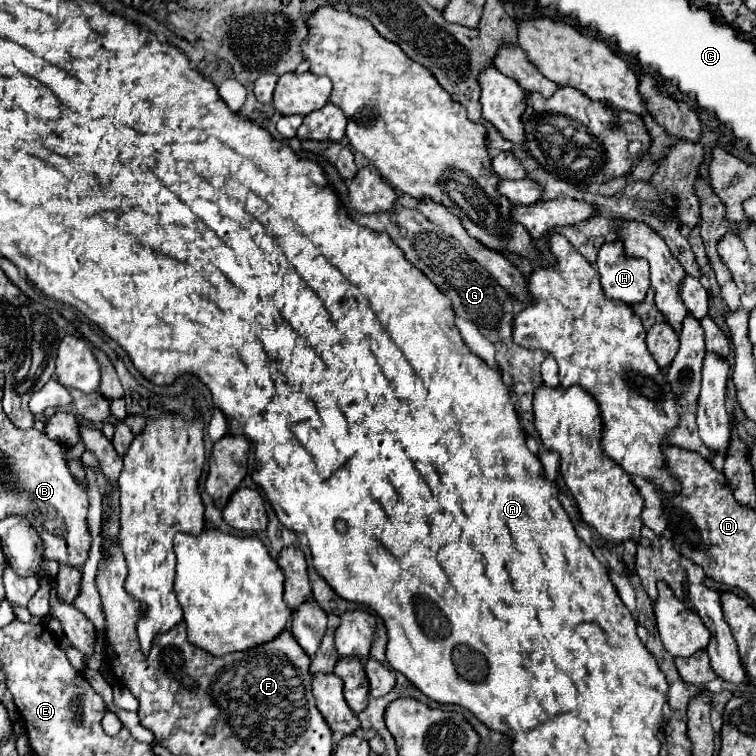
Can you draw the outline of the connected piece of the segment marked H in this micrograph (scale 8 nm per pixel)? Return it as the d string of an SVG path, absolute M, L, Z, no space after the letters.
M620 239L602 245L596 267L600 271L606 297L620 299L628 305L644 301L650 287L648 261L624 255L624 245Z

